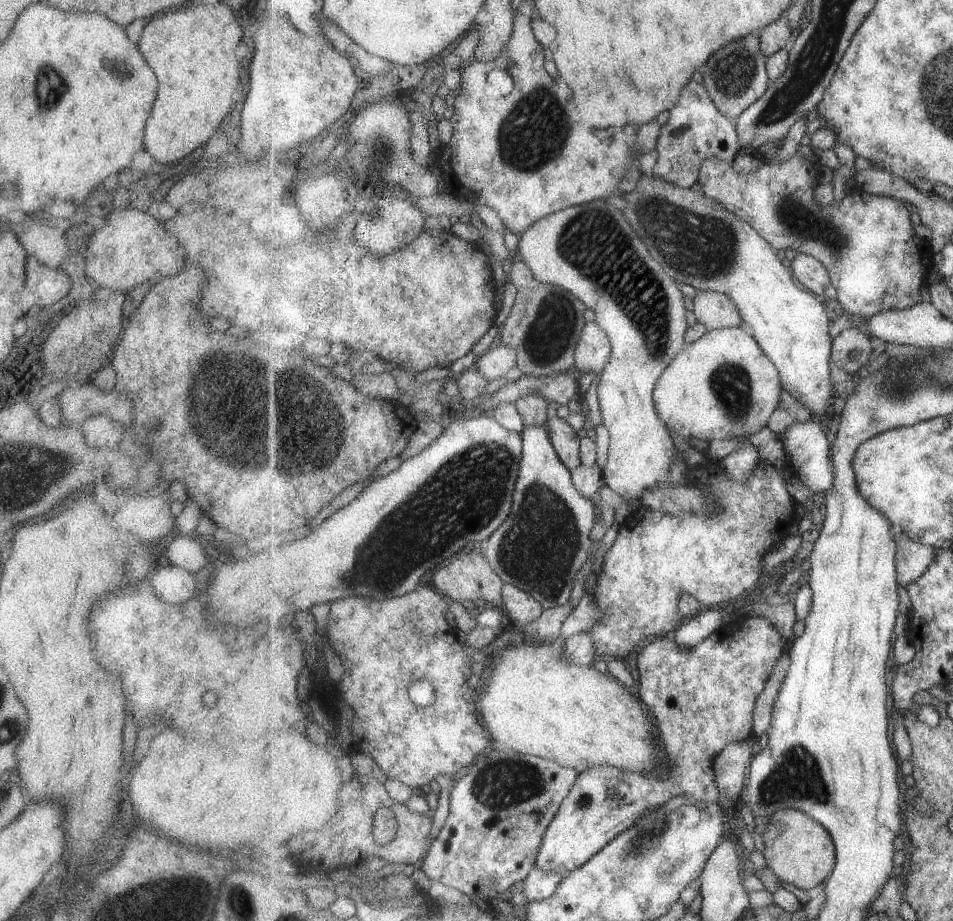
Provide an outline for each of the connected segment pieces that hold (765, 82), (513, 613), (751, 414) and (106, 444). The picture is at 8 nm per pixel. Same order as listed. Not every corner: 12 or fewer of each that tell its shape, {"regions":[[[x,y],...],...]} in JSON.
{"regions":[[[760,32],[717,51],[703,84],[736,122],[772,84]],[[511,583],[502,597],[511,622],[536,621],[540,600]],[[707,330],[654,390],[685,442],[743,440],[782,400],[750,330]],[[105,414],[77,426],[88,447],[117,448],[124,426]]]}

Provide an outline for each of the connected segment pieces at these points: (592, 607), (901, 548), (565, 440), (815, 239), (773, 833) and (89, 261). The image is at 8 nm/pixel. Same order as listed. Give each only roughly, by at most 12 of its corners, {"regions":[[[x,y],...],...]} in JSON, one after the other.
{"regions":[[[591,594],[581,596],[561,626],[564,639],[599,622]],[[895,534],[898,581],[926,573],[937,549]],[[548,417],[547,428],[569,470],[581,465],[582,432],[565,418]],[[713,157],[703,193],[826,264],[843,310],[923,302],[935,270],[907,202],[814,196],[820,162]],[[797,809],[765,823],[763,855],[808,892],[837,863],[832,834]],[[107,208],[85,274],[127,293],[185,250],[151,210]]]}

